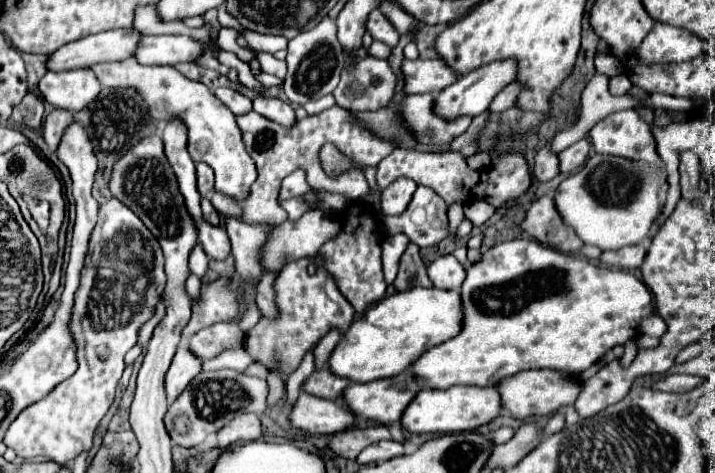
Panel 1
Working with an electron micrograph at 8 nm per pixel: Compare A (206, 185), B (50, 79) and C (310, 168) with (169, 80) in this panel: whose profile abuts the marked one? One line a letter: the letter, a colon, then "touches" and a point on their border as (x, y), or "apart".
A: touches (211, 169)
B: touches (96, 76)
C: touches (250, 158)

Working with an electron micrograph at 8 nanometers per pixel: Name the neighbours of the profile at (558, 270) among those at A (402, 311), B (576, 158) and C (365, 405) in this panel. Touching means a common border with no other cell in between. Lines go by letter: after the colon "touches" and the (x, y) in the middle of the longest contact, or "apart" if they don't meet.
A: touches (452, 337)
B: apart
C: touches (416, 377)

